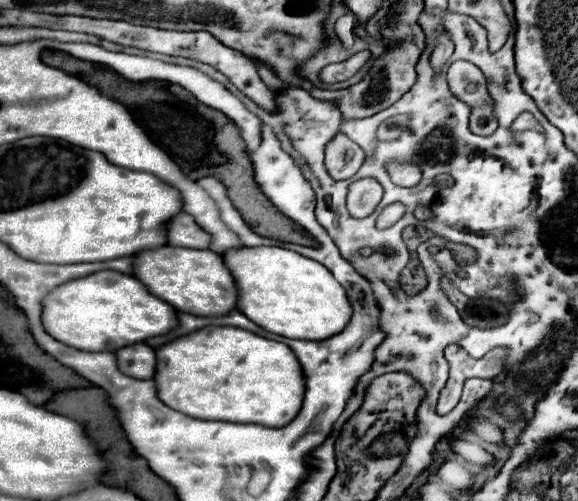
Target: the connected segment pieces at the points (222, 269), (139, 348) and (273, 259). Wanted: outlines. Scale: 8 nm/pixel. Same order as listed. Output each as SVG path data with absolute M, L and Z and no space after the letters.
M160 246L148 252L138 252L132 262L134 276L156 298L172 304L178 312L196 316L220 316L236 308L234 278L222 262L222 256L212 250L190 250Z
M130 344L128 348L120 348L120 352L114 352L116 364L120 372L126 376L148 380L154 376L156 370L156 354L148 344Z
M278 246L234 248L224 254L224 260L240 284L238 310L266 332L298 340L326 340L340 334L352 316L344 288L320 262Z

